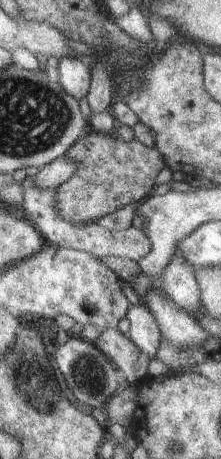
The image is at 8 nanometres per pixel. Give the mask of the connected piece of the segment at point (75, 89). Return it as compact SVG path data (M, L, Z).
M86 56L62 58L59 61L59 84L76 101L88 95L92 79L91 66L92 58Z

